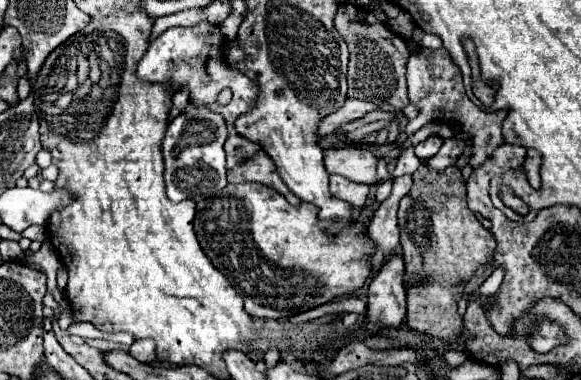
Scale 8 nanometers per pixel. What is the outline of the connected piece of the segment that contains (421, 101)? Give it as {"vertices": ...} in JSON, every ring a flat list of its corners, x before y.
{"vertices":[[418,48,416,52,412,52,406,64,406,80,408,80,408,98,418,108,418,116,406,124,408,136,418,132,428,122,442,122,442,124,460,128,460,132,472,134,472,156,470,156,472,168,482,166,490,158,490,154,504,144,502,120,506,112,504,110,484,112,466,96,458,66,452,62,450,54,444,48,438,48,438,50]]}

